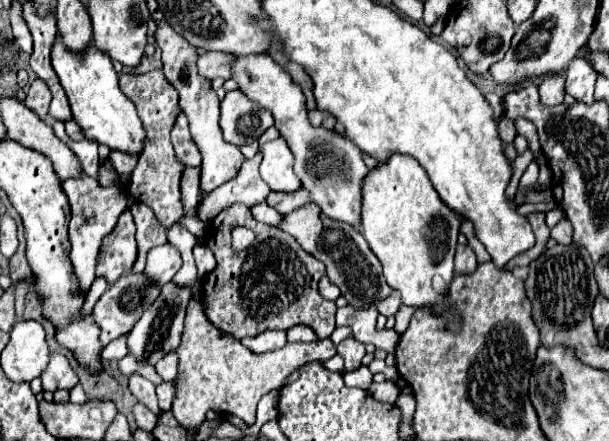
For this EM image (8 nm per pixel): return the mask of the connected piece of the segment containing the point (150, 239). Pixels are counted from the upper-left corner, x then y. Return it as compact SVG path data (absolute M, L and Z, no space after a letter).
M135 202L131 206L131 214L133 214L135 226L137 226L137 244L139 244L139 254L137 254L137 260L131 268L131 272L143 272L145 270L145 254L153 246L165 244L167 242L167 232L159 224L159 220L151 212L151 208L147 208L147 204Z

